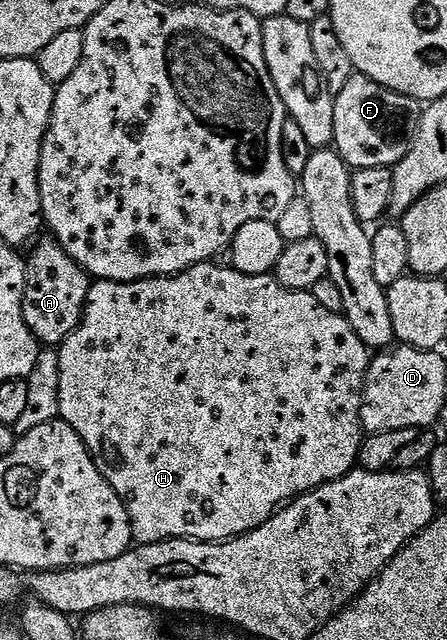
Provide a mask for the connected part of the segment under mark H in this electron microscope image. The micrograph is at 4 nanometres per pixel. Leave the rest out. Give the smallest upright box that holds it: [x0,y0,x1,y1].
[58,262,370,544]

